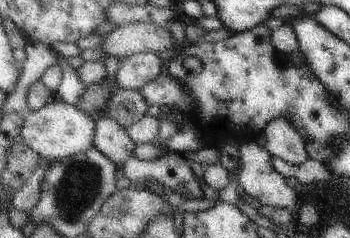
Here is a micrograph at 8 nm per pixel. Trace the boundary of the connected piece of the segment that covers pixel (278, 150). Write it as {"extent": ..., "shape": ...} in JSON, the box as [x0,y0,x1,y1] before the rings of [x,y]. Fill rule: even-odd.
{"extent":[266,116,310,166],"shape":[[[280,116],[266,130],[266,148],[273,156],[281,157],[292,165],[304,166],[310,160],[304,134],[296,128],[296,122],[288,116]]]}

